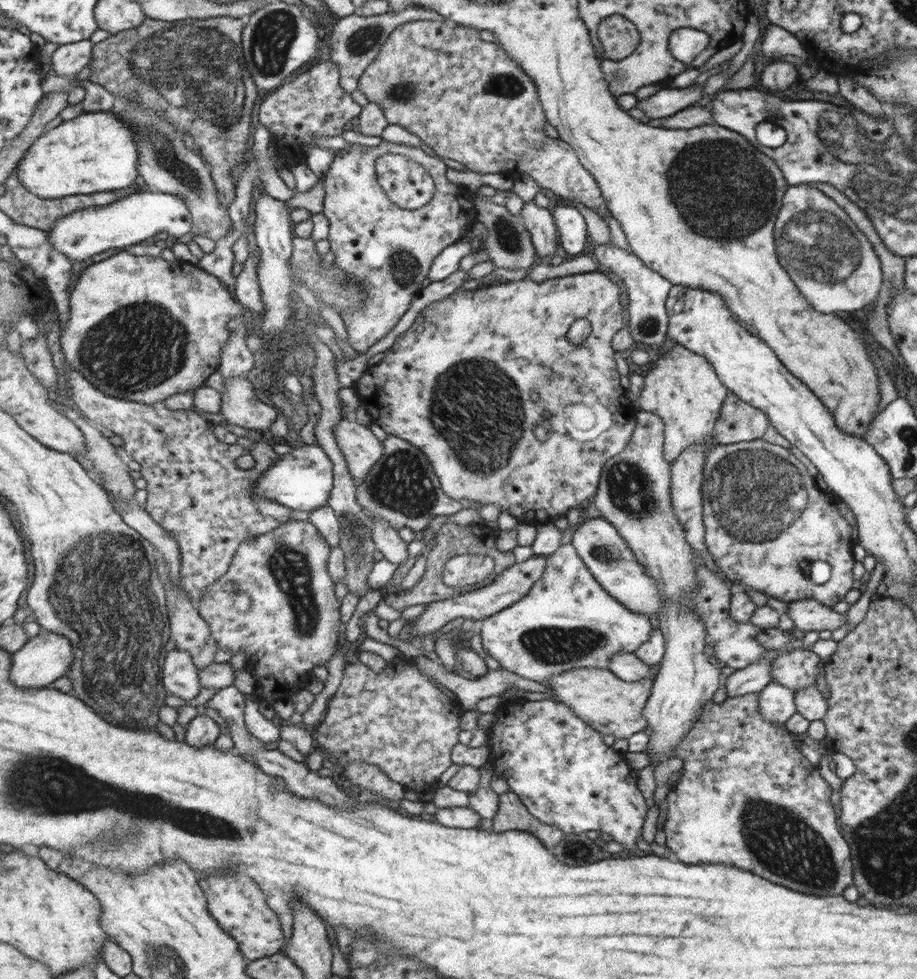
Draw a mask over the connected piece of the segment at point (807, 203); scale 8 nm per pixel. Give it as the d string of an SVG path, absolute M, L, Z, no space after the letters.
M807 185L787 187L783 196L782 206L779 207L777 218L774 220L774 242L777 246L779 265L786 270L793 281L795 289L805 300L809 300L811 309L821 315L833 312L853 312L878 298L881 287L881 272L879 262L871 250L871 244L861 231L855 227L854 221L846 212L835 204L819 189Z

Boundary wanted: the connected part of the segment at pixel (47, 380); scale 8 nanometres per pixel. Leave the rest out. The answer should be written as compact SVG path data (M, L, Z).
M40 338L24 340L21 342L21 353L27 369L52 393L57 384L58 373L53 366L53 358L47 345Z

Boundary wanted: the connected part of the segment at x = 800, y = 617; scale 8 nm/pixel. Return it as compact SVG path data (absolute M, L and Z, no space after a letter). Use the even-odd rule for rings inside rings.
M801 599L786 603L786 613L794 624L793 632L799 634L815 630L835 630L845 622L845 613L840 614L817 600Z

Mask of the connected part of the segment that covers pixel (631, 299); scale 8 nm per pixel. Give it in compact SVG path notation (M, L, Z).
M612 243L602 246L593 246L589 254L602 270L613 273L620 280L625 296L627 296L627 328L630 337L635 342L647 344L650 348L659 348L663 338L666 337L667 313L665 308L666 298L669 296L671 286L670 281L663 279L657 272L647 268L643 262L635 257L633 253L629 254L621 248L617 248Z

